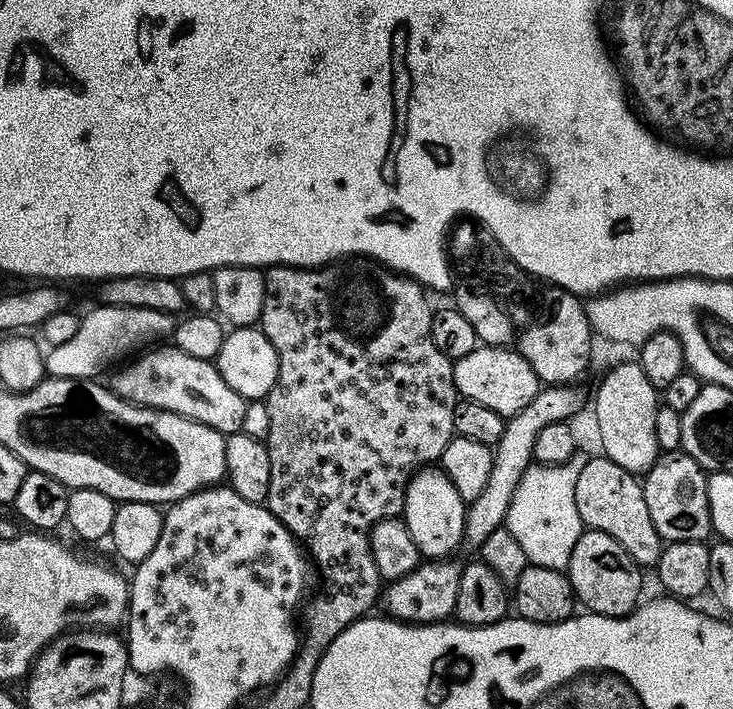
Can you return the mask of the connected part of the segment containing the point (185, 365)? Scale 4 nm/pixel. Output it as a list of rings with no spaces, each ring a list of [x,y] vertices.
[[[164,346],[153,347],[128,362],[133,364],[120,366],[125,368],[117,367],[111,373],[112,391],[143,408],[165,408],[168,412],[177,412],[225,434],[241,431],[247,403],[244,397],[226,386],[215,363],[202,358],[190,358],[190,354],[182,354],[175,346],[160,347]]]

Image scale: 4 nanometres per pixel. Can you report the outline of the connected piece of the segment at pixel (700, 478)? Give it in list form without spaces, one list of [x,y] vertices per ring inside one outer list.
[[[682,450],[657,456],[652,469],[643,473],[646,510],[650,510],[654,530],[658,530],[661,541],[707,541],[713,535],[708,478],[709,473],[704,471],[704,467]]]

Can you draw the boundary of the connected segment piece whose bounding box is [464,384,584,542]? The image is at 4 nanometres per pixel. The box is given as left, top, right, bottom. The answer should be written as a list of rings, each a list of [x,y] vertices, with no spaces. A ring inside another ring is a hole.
[[[567,384],[541,387],[534,402],[530,402],[530,406],[522,406],[518,414],[505,419],[502,438],[494,445],[490,479],[482,489],[482,494],[478,494],[478,498],[471,500],[464,513],[464,535],[469,541],[484,541],[507,521],[508,507],[514,490],[525,469],[533,463],[532,451],[538,434],[542,434],[546,426],[562,424],[573,419],[571,416],[584,404],[584,396],[578,389],[579,387]]]

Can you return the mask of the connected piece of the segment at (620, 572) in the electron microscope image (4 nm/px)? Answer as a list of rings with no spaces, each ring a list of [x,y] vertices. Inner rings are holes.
[[[593,528],[581,531],[580,537],[578,538],[578,542],[574,542],[574,554],[570,554],[570,562],[568,563],[566,569],[566,575],[572,584],[572,592],[576,596],[577,601],[581,605],[584,604],[589,613],[595,614],[597,616],[622,616],[625,617],[629,612],[633,611],[641,603],[642,597],[640,597],[640,591],[644,588],[644,576],[642,573],[641,565],[638,565],[634,562],[634,558],[630,558],[630,554],[626,554],[626,550],[622,550],[622,546],[619,542],[614,542],[614,538],[610,538],[610,534],[602,534],[598,530],[594,530]]]

